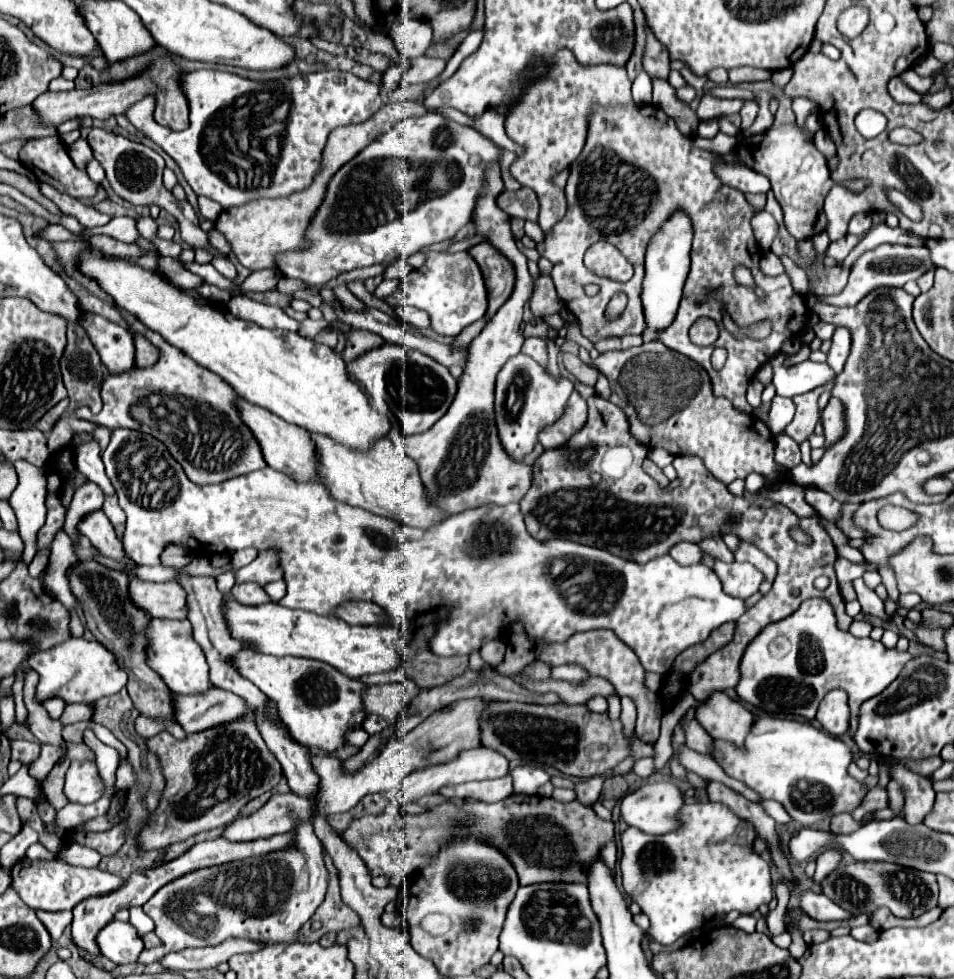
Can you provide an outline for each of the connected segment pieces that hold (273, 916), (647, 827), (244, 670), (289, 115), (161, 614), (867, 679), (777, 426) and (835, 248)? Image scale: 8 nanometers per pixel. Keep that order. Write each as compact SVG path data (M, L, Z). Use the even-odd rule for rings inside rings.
M301 820L291 832L295 836L289 848L201 868L163 886L145 902L145 914L155 920L155 934L163 946L143 950L141 958L145 956L145 962L157 962L167 952L217 946L227 938L245 938L263 946L297 942L301 926L325 898L329 872L325 868L321 840L315 836L313 826Z
M661 780L629 792L621 802L621 816L629 826L647 834L665 834L681 826L679 812L685 800L681 790Z
M241 650L235 656L235 664L247 680L251 680L267 698L277 704L281 720L291 730L291 736L309 750L321 750L327 754L337 752L347 744L347 732L361 726L367 718L363 704L363 692L367 684L343 676L337 668L319 660L293 658L293 656L267 656L253 650Z
M197 70L181 74L179 84L189 102L189 128L173 132L159 126L153 118L155 94L145 94L139 102L131 104L125 116L139 132L161 146L177 162L197 196L207 196L219 202L225 210L233 206L245 206L259 198L285 198L301 192L303 188L309 188L321 170L323 148L331 130L337 126L365 122L381 106L385 106L381 82L375 84L341 70L299 74L281 82L253 82L231 72Z
M131 580L131 598L139 608L147 610L151 618L187 618L187 592L177 582L141 582Z
M811 598L805 600L797 612L787 616L787 620L781 620L779 624L771 624L771 628L765 628L749 646L747 652L743 654L743 664L741 664L741 680L735 688L737 696L755 706L763 708L767 714L793 714L801 716L805 720L813 720L813 714L817 710L817 700L819 694L831 692L831 688L843 688L849 696L849 708L851 712L850 731L855 731L858 726L859 706L877 694L881 694L903 670L903 666L911 660L913 656L909 652L899 652L895 648L885 648L881 641L871 640L871 638L855 638L849 632L841 632L837 628L837 618L833 606L825 598Z
M775 395L769 410L768 427L774 436L784 432L785 427L792 421L795 413L795 405L791 398Z
M845 236L845 238L837 240L837 242L831 242L829 248L825 250L825 256L831 256L831 258L835 258L841 264L847 258L847 254L855 248L857 242L859 240L855 240L855 236Z

